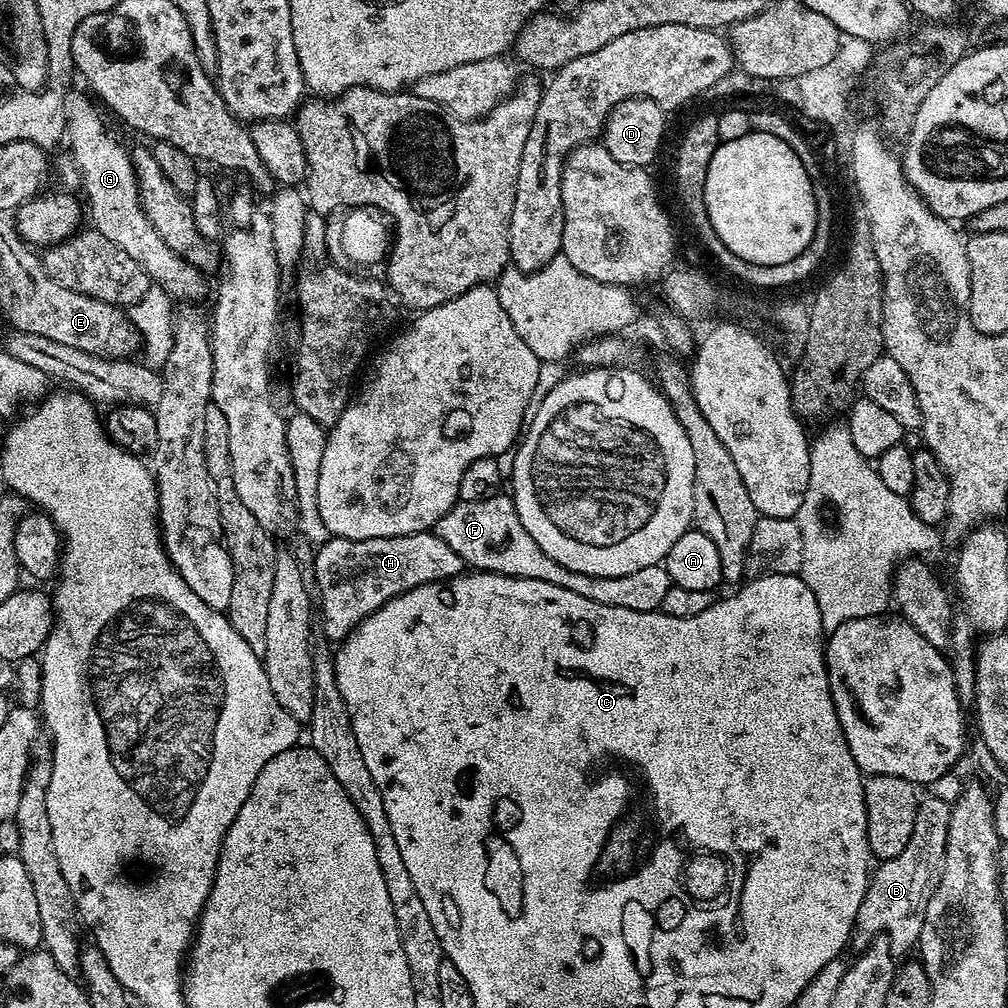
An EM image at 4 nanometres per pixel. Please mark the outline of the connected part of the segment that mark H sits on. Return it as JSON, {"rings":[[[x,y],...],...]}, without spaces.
{"rings":[[[432,530],[365,540],[334,536],[319,545],[315,552],[314,588],[318,593],[318,608],[324,611],[324,632],[335,642],[342,642],[364,623],[367,616],[406,590],[435,580],[448,580],[451,576],[461,575],[466,568],[464,560]]]}

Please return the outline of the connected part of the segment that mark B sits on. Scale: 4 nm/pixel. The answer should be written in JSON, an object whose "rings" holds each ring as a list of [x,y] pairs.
{"rings":[[[929,794],[917,803],[914,834],[910,834],[910,842],[906,842],[902,854],[877,863],[871,873],[862,906],[858,906],[856,915],[854,944],[857,944],[857,949],[867,948],[877,936],[883,935],[888,937],[888,947],[897,958],[904,958],[911,948],[913,951],[919,945],[926,906],[940,880],[951,813],[949,804]]]}

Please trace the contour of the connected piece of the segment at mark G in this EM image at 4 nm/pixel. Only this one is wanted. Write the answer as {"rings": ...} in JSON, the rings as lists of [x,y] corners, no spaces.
{"rings":[[[69,95],[64,102],[64,127],[66,144],[72,147],[72,160],[80,171],[80,180],[88,195],[86,208],[92,211],[95,231],[106,234],[114,246],[126,250],[126,254],[142,266],[149,281],[165,288],[169,296],[177,301],[202,299],[208,292],[204,285],[205,273],[166,246],[166,242],[162,242],[162,234],[158,234],[150,218],[146,218],[144,207],[140,205],[140,187],[136,181],[131,151],[127,147],[124,149],[123,142],[114,133],[104,129],[104,116],[99,112],[101,109],[93,104],[84,96]]]}

